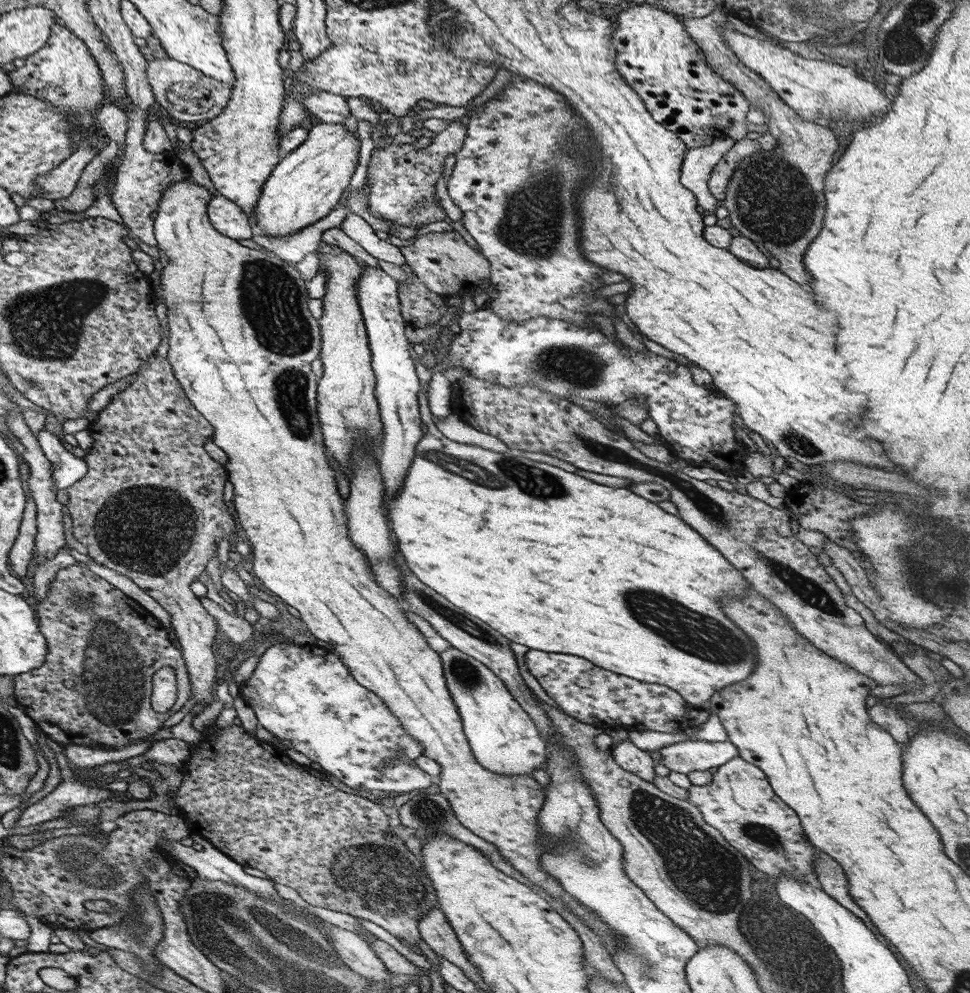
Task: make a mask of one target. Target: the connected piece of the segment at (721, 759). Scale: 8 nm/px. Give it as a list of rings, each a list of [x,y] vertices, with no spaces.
[[[685,740],[667,744],[656,750],[661,756],[659,764],[671,772],[687,774],[695,770],[709,770],[738,756],[737,748],[728,740],[723,742],[703,742]]]

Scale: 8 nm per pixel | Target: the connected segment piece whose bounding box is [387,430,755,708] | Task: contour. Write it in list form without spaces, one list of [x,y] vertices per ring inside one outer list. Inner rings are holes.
[[[435,430],[433,434],[431,432],[422,434],[419,442],[415,444],[414,456],[411,463],[409,463],[409,467],[407,467],[407,474],[403,475],[401,488],[393,494],[393,498],[387,504],[387,516],[389,516],[391,530],[393,530],[395,538],[397,538],[397,548],[401,552],[401,556],[403,556],[403,562],[413,572],[413,576],[419,582],[423,582],[425,586],[429,586],[437,594],[443,596],[453,606],[485,622],[493,630],[497,630],[499,634],[507,636],[511,642],[523,644],[523,646],[533,648],[533,650],[543,650],[543,652],[575,654],[575,656],[585,658],[591,664],[610,670],[615,674],[645,683],[665,685],[667,688],[674,690],[689,706],[694,708],[706,705],[715,691],[731,685],[731,683],[739,684],[739,680],[743,680],[745,676],[749,675],[751,666],[755,664],[755,658],[751,654],[751,642],[747,642],[747,638],[743,638],[741,630],[737,630],[737,626],[731,626],[733,622],[727,616],[721,614],[723,612],[721,599],[727,596],[741,597],[745,595],[751,589],[748,582],[739,574],[738,570],[735,570],[721,556],[718,550],[707,544],[695,530],[687,526],[677,515],[673,516],[663,512],[663,510],[659,510],[657,503],[645,500],[645,498],[639,498],[637,494],[630,490],[609,488],[606,485],[595,484],[591,480],[585,480],[584,477],[575,475],[575,473],[571,474],[571,472],[545,462],[535,462],[535,460],[523,458],[523,456],[516,454],[513,450],[492,452],[479,446],[452,442]],[[433,458],[462,466],[464,469],[474,472],[479,478],[486,480],[487,484],[475,484],[475,482],[465,480],[465,478],[461,478],[457,474],[451,474],[451,472],[443,470],[441,466],[437,466],[435,462],[432,462]],[[675,640],[683,642],[685,648],[675,648]]]

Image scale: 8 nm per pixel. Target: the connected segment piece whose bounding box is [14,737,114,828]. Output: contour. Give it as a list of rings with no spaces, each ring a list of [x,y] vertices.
[[[48,737],[45,742],[48,748],[54,752],[55,762],[60,770],[61,782],[49,794],[27,806],[19,819],[15,821],[15,828],[39,825],[46,820],[63,816],[63,813],[67,813],[71,807],[114,798],[112,791],[107,788],[92,788],[79,783],[75,778],[76,771],[71,771],[65,756],[61,753],[62,748]]]

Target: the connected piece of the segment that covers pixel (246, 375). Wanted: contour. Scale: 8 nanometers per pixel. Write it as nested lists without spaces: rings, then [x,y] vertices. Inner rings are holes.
[[[191,178],[187,181],[169,184],[165,188],[165,192],[163,192],[163,196],[161,196],[161,200],[159,200],[159,204],[157,204],[157,208],[152,215],[153,236],[163,259],[161,274],[159,275],[159,289],[152,289],[152,291],[155,291],[155,294],[160,297],[161,301],[165,303],[165,308],[167,308],[168,348],[166,360],[170,364],[174,377],[181,386],[184,396],[213,428],[211,433],[213,444],[227,456],[227,462],[223,467],[226,471],[226,478],[233,487],[233,508],[235,508],[237,513],[239,526],[244,530],[249,549],[251,554],[253,554],[251,574],[253,574],[260,587],[265,591],[278,596],[285,604],[295,608],[299,613],[300,619],[305,623],[306,628],[317,640],[323,640],[323,642],[332,644],[333,650],[331,652],[337,654],[342,659],[343,665],[349,671],[349,675],[359,685],[375,693],[375,695],[379,695],[379,698],[383,699],[383,703],[387,705],[387,709],[401,721],[403,731],[423,745],[423,755],[435,760],[439,764],[437,785],[441,794],[447,799],[449,806],[453,809],[455,818],[467,830],[473,831],[479,838],[493,843],[497,847],[497,851],[501,853],[501,857],[508,864],[512,864],[514,870],[517,870],[530,882],[540,886],[552,898],[561,900],[562,904],[570,908],[588,928],[592,929],[592,932],[600,938],[600,941],[607,949],[613,950],[615,945],[623,943],[615,936],[616,933],[611,933],[610,929],[603,922],[600,922],[601,920],[591,910],[581,907],[571,896],[563,893],[560,890],[560,886],[555,883],[555,880],[549,879],[546,873],[543,873],[538,866],[539,855],[543,856],[545,844],[541,842],[541,834],[539,834],[539,828],[537,828],[537,813],[539,813],[539,809],[541,809],[541,805],[545,801],[545,787],[537,784],[529,774],[527,776],[501,776],[501,774],[493,774],[487,768],[481,768],[481,764],[471,756],[471,752],[469,752],[470,746],[463,734],[457,709],[445,686],[440,656],[431,650],[427,640],[419,634],[419,630],[411,622],[407,622],[401,602],[393,598],[391,594],[387,594],[387,590],[377,586],[377,582],[371,576],[371,568],[369,568],[363,552],[357,550],[355,544],[349,540],[346,519],[344,518],[343,501],[339,493],[337,493],[337,484],[334,477],[335,470],[329,466],[326,452],[324,452],[323,439],[321,438],[321,429],[319,429],[316,412],[316,376],[311,371],[309,363],[318,358],[320,330],[316,319],[311,317],[307,310],[309,297],[306,292],[306,281],[299,277],[299,271],[297,271],[294,265],[287,265],[287,263],[283,263],[283,261],[274,256],[242,246],[237,241],[219,234],[210,225],[206,215],[207,201],[211,199],[211,195],[213,194],[203,186],[196,184]]]

